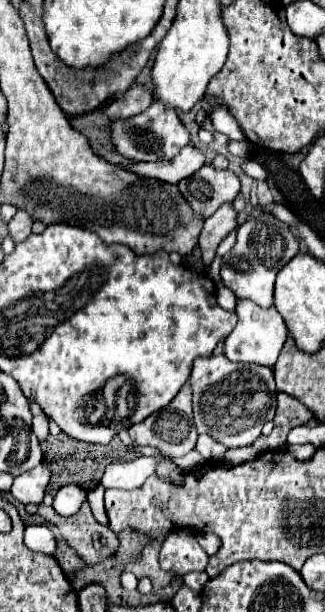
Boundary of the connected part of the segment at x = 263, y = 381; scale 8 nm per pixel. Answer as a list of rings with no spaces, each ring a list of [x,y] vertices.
[[[225,355],[201,357],[193,363],[189,377],[193,389],[193,417],[197,433],[211,435],[225,447],[245,447],[261,435],[263,423],[275,415],[273,371],[253,363],[233,363]]]

